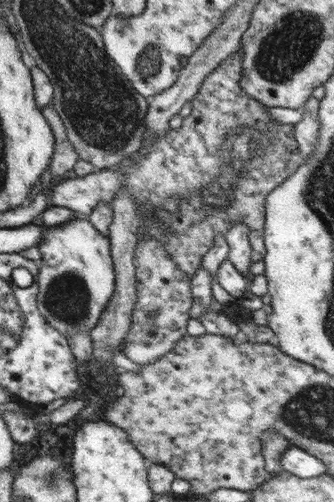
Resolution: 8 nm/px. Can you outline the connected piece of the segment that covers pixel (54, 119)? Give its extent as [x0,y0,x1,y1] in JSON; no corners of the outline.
[42,105,80,183]

